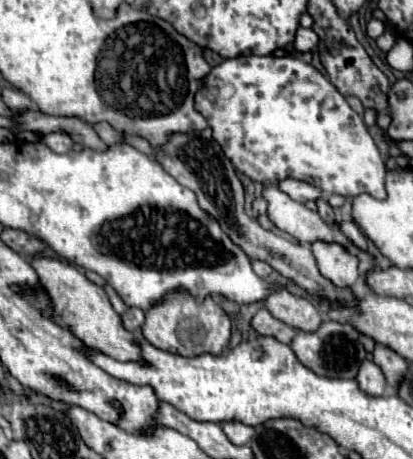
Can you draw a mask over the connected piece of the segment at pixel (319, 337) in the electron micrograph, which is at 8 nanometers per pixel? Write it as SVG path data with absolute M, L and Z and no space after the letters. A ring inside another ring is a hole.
M325 319L321 327L313 333L299 331L291 343L291 349L295 351L297 359L305 367L313 369L317 375L323 375L323 377L353 379L357 377L359 365L365 359L365 349L359 343L359 331L349 323L339 323L339 321L329 321L329 319Z

